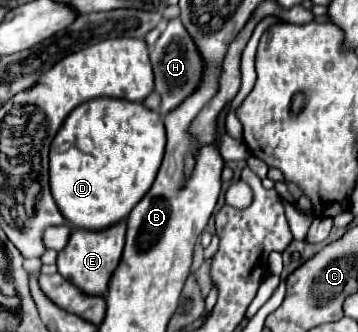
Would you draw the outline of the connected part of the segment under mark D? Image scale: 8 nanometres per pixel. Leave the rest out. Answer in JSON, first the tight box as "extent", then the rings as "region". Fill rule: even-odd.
{"extent":[50,98,164,230],"region":[[[94,98],[76,106],[50,144],[50,190],[66,222],[82,230],[102,230],[124,218],[142,200],[156,178],[164,156],[162,118],[140,102],[122,98]]]}

